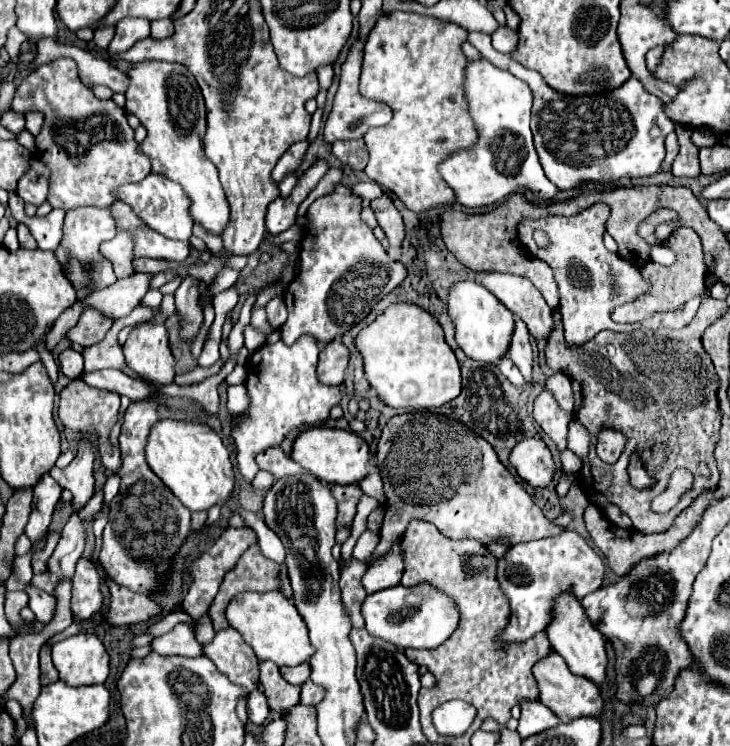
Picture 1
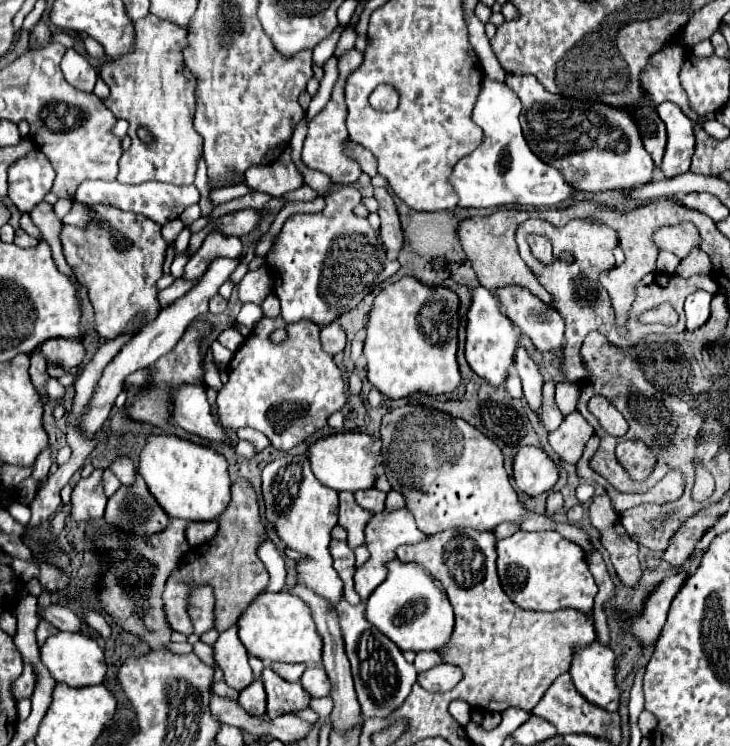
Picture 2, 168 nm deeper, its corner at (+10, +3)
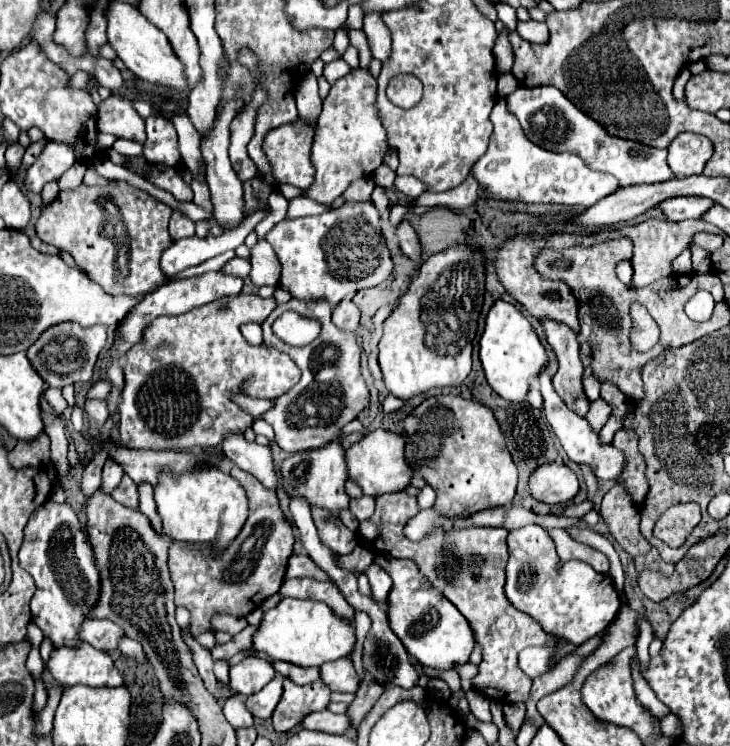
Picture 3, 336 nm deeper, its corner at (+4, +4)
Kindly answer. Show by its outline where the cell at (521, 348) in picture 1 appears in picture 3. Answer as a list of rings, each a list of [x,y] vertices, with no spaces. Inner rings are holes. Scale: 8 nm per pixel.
[[[545,372],[539,376],[539,382],[541,382],[543,400],[545,400],[545,404],[543,404],[545,416],[547,416],[549,424],[553,426],[555,434],[559,436],[561,446],[563,446],[563,450],[567,452],[567,456],[569,456],[573,462],[577,462],[577,464],[587,464],[599,480],[619,482],[619,478],[621,478],[621,474],[623,474],[623,468],[625,468],[625,456],[623,456],[623,452],[617,450],[613,444],[603,444],[601,438],[599,438],[599,432],[595,432],[585,418],[577,416],[575,412],[571,412],[571,410],[563,404],[563,400],[561,400],[561,398],[555,394],[555,390],[553,390],[551,378],[549,378]]]

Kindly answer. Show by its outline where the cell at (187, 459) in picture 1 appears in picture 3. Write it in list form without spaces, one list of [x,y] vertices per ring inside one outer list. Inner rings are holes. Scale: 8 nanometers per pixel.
[[[197,468],[183,476],[163,472],[155,488],[157,512],[163,518],[163,532],[175,542],[209,544],[215,552],[223,552],[237,538],[243,522],[249,516],[245,490],[229,474],[217,468]]]

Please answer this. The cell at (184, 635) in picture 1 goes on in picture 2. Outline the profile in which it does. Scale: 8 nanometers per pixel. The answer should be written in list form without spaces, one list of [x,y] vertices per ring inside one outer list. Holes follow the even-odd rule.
[[[197,641],[197,643],[193,645],[193,653],[195,653],[203,663],[213,665],[213,647],[211,647],[211,645],[205,645],[205,643]]]

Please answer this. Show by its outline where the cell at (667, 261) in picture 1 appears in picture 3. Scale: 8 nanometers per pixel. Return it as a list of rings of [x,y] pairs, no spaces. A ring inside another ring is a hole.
[[[683,250],[675,260],[673,260],[673,266],[679,274],[689,274],[693,268],[691,268],[691,252],[689,250]]]

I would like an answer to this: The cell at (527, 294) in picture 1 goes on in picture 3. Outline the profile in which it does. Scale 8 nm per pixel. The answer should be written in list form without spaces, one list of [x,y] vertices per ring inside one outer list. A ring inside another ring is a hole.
[[[541,320],[541,324],[559,360],[559,370],[553,378],[553,388],[573,412],[585,416],[591,402],[583,392],[583,362],[579,358],[577,334],[571,328],[561,326],[553,320]]]

